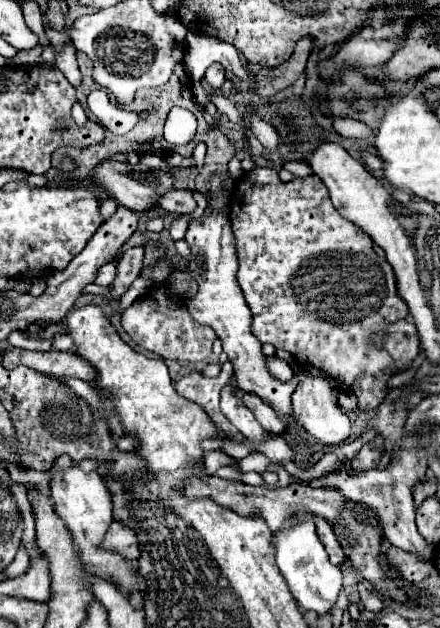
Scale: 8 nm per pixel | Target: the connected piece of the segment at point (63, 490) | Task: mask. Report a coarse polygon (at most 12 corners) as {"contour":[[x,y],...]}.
{"contour":[[78,464],[56,472],[52,502],[84,570],[126,594],[146,576],[102,550],[114,522],[104,478]]}

